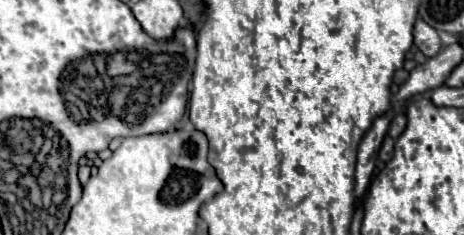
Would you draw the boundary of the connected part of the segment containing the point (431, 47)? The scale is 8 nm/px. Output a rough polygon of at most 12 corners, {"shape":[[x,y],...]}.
{"shape":[[421,18],[415,22],[415,44],[425,56],[441,50],[437,32]]}

